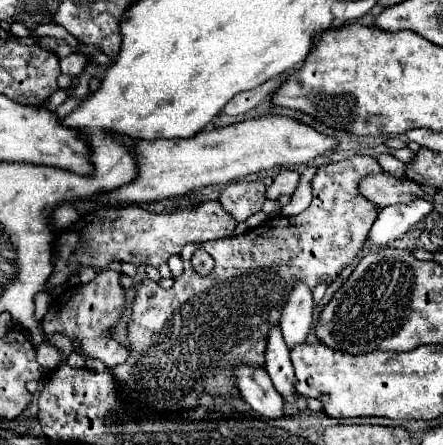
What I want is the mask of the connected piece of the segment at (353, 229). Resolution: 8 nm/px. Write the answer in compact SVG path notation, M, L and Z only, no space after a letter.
M351 156L347 160L341 160L341 162L335 162L335 164L327 164L327 166L319 166L319 172L313 176L311 180L311 190L313 190L313 202L309 204L309 208L305 212L301 212L299 216L275 216L271 220L267 220L263 226L259 228L253 228L253 230L247 230L245 234L239 234L239 236L229 236L229 238L223 238L223 240L213 240L213 242L205 242L205 250L211 254L211 258L215 260L215 270L207 276L201 276L197 272L193 272L191 268L191 256L197 248L197 244L187 244L181 252L181 258L183 258L183 274L179 278L175 278L173 282L173 288L171 290L161 290L153 280L149 278L143 278L137 288L135 288L135 298L131 302L131 320L127 322L127 340L129 340L129 358L119 364L119 366L113 366L111 368L111 374L117 382L117 388L119 392L127 392L127 390L147 390L147 388L173 388L173 390L191 390L193 396L201 396L201 394L211 394L211 396L227 396L227 398L241 398L239 390L237 390L237 382L235 382L235 368L239 366L251 366L251 368L263 368L263 362L265 362L265 372L269 374L269 378L273 380L275 388L279 390L279 394L283 396L283 400L287 404L295 404L297 402L297 394L295 394L295 388L293 388L293 366L291 366L291 358L289 358L289 348L287 344L283 342L283 336L281 336L281 330L275 328L279 326L279 310L283 310L283 302L287 300L285 294L291 294L293 286L297 286L299 282L305 282L311 290L315 290L317 284L331 284L343 268L347 268L359 254L359 250L363 248L365 240L367 240L367 232L371 228L371 224L375 222L377 214L379 214L379 206L375 206L373 202L367 202L361 194L359 194L359 178L365 178L367 174L377 174L377 172L383 172L383 168L377 164L377 160L373 156Z

